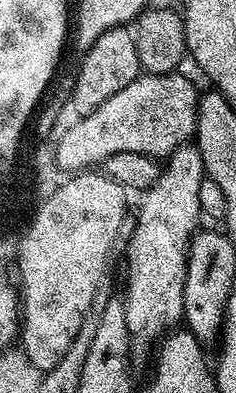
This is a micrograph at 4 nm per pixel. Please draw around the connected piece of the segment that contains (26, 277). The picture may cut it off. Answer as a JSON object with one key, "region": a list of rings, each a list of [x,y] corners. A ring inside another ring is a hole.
{"region":[[[79,172],[68,182],[63,182],[47,199],[42,203],[38,203],[34,212],[32,223],[29,224],[28,231],[24,239],[21,240],[19,246],[19,256],[17,259],[17,268],[19,266],[19,282],[17,278],[17,293],[21,303],[21,342],[23,338],[22,353],[35,365],[38,370],[44,372],[51,370],[53,364],[57,364],[61,360],[61,356],[65,356],[65,352],[69,352],[69,344],[73,344],[73,340],[77,336],[77,332],[81,332],[81,324],[85,320],[85,316],[89,312],[89,308],[93,304],[93,292],[97,292],[97,284],[101,284],[105,280],[103,274],[107,270],[107,257],[111,254],[111,245],[115,242],[115,237],[119,234],[119,225],[123,222],[123,213],[127,210],[127,194],[128,191],[124,187],[118,186],[112,178],[107,177],[106,173],[91,174],[95,172]]]}

